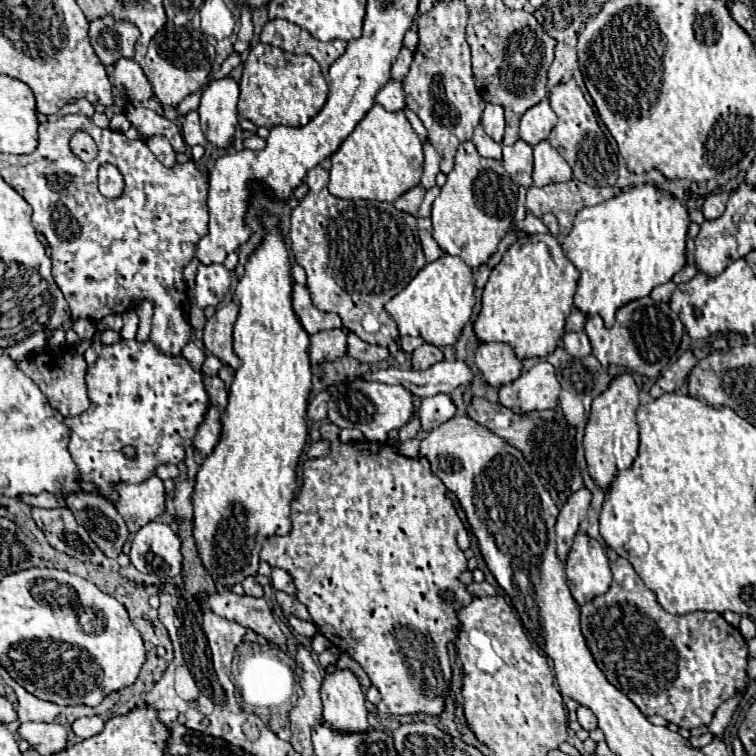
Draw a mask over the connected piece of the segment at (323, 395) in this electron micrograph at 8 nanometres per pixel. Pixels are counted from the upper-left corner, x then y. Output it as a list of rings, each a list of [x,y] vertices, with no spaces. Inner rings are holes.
[[[329,390],[319,392],[319,394],[309,402],[307,416],[309,416],[311,420],[323,420],[323,418],[327,418],[327,400],[329,400]]]

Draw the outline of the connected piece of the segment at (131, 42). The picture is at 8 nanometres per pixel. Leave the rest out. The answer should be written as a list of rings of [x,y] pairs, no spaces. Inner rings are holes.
[[[111,14],[97,18],[89,28],[91,44],[99,54],[99,60],[105,66],[113,66],[117,62],[117,52],[125,58],[135,56],[135,42],[139,38],[139,28],[131,22],[115,20]]]

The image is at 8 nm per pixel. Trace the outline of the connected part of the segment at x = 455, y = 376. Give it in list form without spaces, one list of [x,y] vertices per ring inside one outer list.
[[[443,360],[423,372],[387,368],[387,370],[369,372],[363,378],[385,382],[385,384],[401,384],[409,392],[413,392],[421,398],[427,398],[427,396],[435,396],[439,392],[451,394],[459,386],[469,386],[475,378],[475,372],[463,360]]]

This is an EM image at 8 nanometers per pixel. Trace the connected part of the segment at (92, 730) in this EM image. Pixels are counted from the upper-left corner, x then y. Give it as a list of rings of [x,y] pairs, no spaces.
[[[91,716],[91,718],[79,718],[73,722],[73,732],[79,736],[79,738],[91,738],[95,734],[99,734],[105,726],[105,720],[101,716]]]

